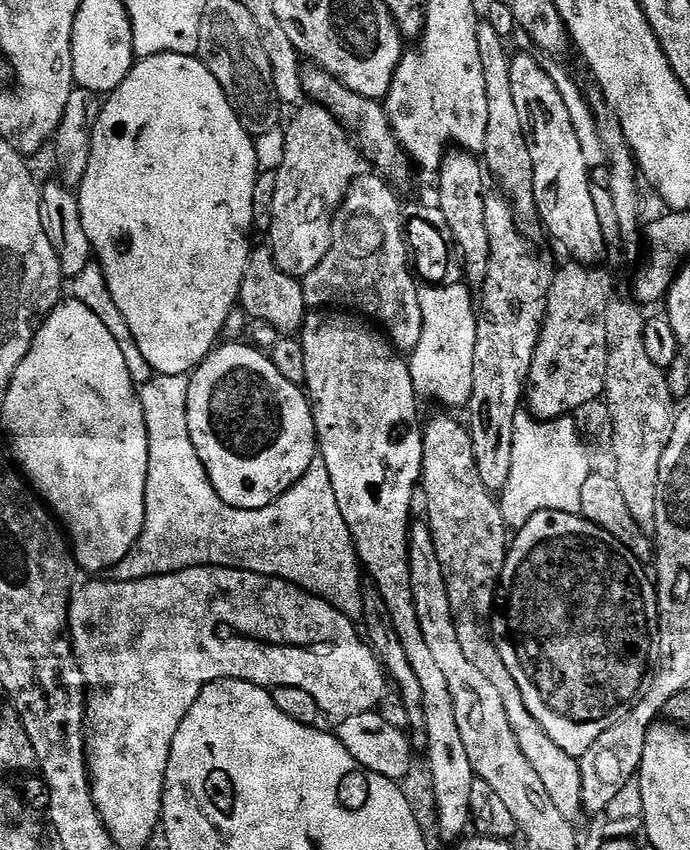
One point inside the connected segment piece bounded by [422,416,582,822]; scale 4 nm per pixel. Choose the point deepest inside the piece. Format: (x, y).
(472, 539)

